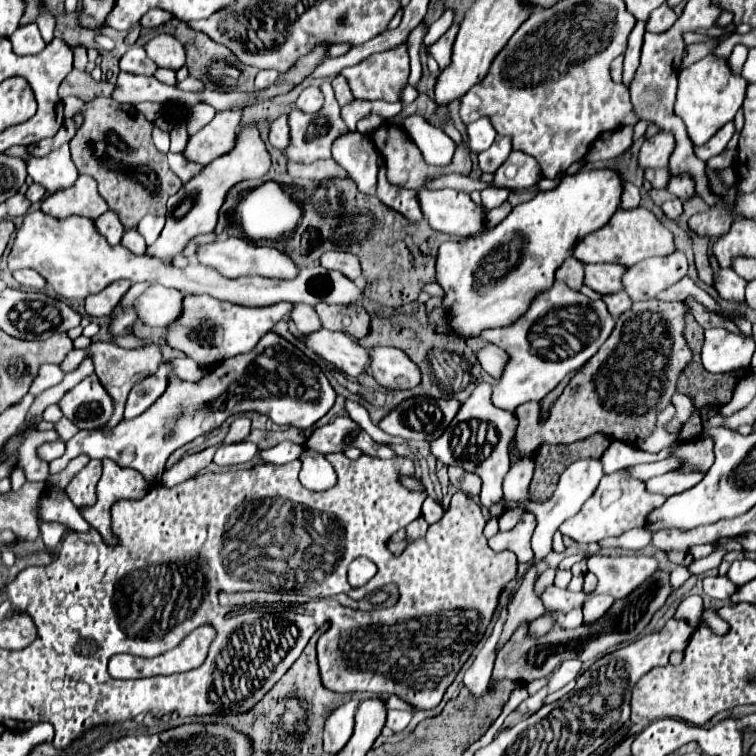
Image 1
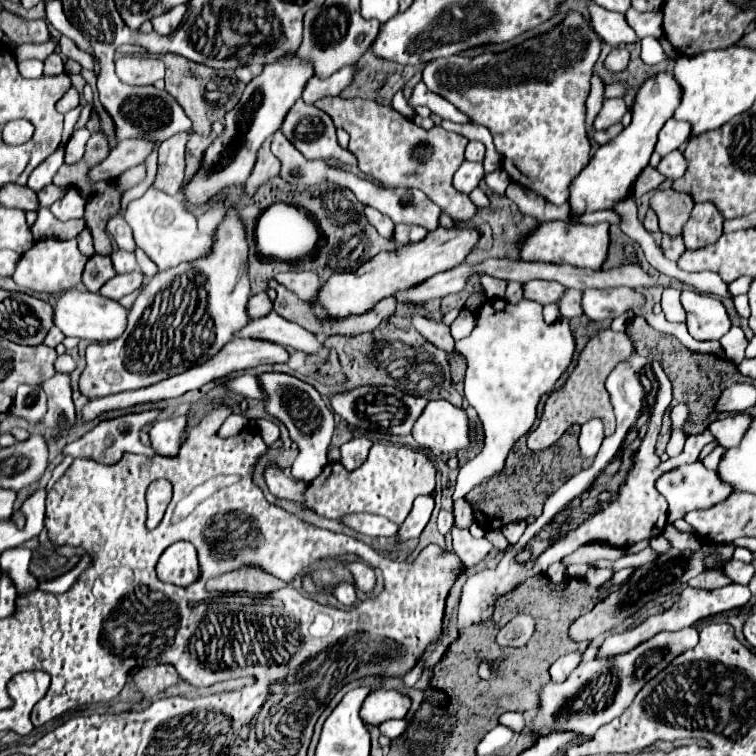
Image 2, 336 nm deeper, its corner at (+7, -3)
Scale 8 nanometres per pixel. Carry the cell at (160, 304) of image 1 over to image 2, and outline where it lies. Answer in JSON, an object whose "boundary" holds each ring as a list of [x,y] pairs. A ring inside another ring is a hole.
{"boundary":[[[67,290],[61,294],[53,308],[53,324],[65,334],[75,336],[79,340],[89,342],[111,342],[125,330],[127,310],[109,298],[103,298],[99,294],[87,292],[87,290]]]}

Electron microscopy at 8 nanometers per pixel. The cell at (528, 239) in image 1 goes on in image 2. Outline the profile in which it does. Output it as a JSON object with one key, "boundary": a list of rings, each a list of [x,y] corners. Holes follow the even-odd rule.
{"boundary":[[[671,72],[653,74],[635,88],[635,100],[631,104],[631,124],[625,126],[619,132],[619,136],[599,146],[591,162],[581,170],[581,174],[571,184],[569,204],[573,214],[609,210],[631,194],[631,186],[635,184],[637,174],[649,164],[649,156],[653,154],[659,130],[673,116],[679,102],[681,86],[677,84]]]}

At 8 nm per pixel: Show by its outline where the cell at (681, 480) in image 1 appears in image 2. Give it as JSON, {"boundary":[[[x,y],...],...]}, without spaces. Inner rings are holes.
{"boundary":[[[693,462],[681,468],[675,468],[657,480],[657,490],[665,496],[669,502],[669,522],[675,522],[683,518],[687,512],[697,510],[697,508],[709,508],[711,504],[717,504],[719,500],[725,500],[733,492],[733,486],[721,480],[717,470],[707,470],[701,462]]]}

